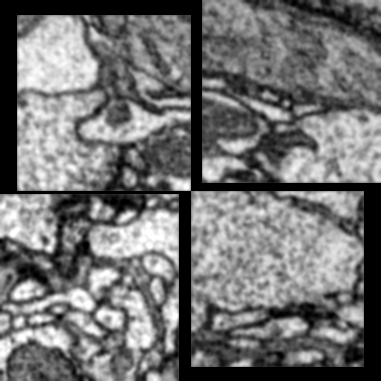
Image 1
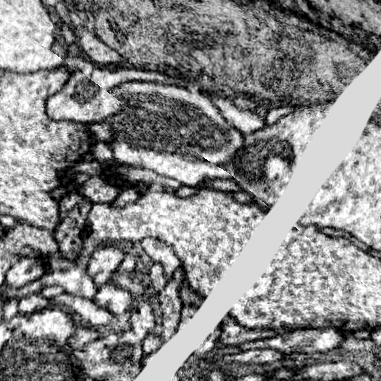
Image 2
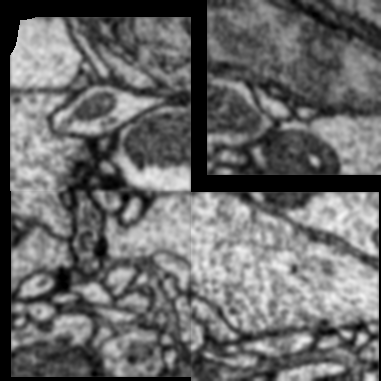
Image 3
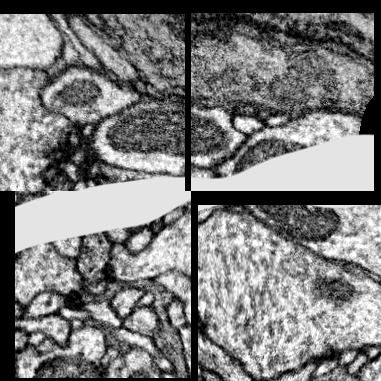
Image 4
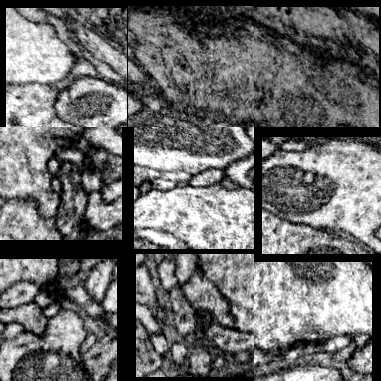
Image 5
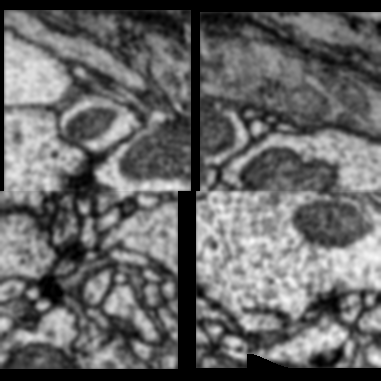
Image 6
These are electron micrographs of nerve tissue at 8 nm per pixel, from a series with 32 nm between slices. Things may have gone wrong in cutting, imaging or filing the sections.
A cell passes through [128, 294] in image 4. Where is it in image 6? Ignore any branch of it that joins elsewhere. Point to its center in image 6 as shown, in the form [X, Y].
[95, 289]

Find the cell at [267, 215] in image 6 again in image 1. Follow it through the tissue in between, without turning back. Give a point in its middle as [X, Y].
[237, 251]

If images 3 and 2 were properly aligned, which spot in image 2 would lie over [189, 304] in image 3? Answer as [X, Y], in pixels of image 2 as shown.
[175, 300]

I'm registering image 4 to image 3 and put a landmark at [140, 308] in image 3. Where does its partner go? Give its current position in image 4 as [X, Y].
[143, 329]

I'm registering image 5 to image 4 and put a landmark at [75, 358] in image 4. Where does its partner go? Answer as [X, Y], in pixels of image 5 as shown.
[52, 347]

